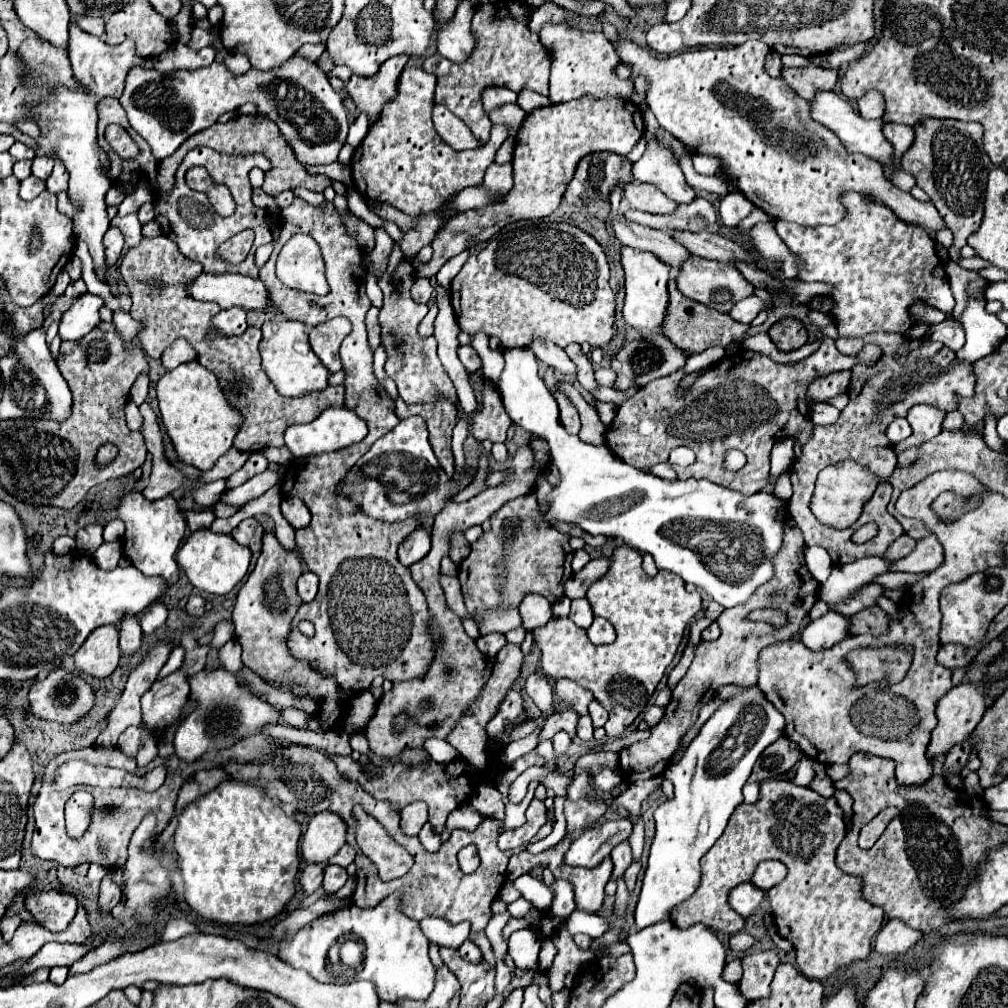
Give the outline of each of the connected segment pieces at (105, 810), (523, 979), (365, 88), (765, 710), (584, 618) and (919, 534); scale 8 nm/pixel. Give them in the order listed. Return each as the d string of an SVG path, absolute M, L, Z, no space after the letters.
M253 735L253 737L245 737L241 739L235 747L231 749L221 749L221 751L211 751L207 753L207 757L203 759L197 759L195 763L181 763L177 757L169 757L165 761L167 765L167 779L165 783L153 791L153 793L147 793L147 791L139 791L139 789L89 789L89 793L93 795L95 799L95 807L93 807L93 815L91 815L91 823L85 831L83 837L79 839L71 839L65 831L65 815L63 815L63 809L65 809L65 793L57 793L53 789L53 771L55 771L55 763L49 763L45 767L47 771L47 779L43 779L43 787L39 789L39 795L33 803L33 811L35 811L35 831L33 831L33 839L31 839L31 853L39 859L45 859L45 861L55 861L63 867L75 867L75 865L81 865L81 863L97 863L105 869L115 869L115 867L123 867L125 861L127 861L127 847L129 847L129 841L131 841L131 835L133 831L137 829L137 825L141 823L141 819L147 815L147 813L153 813L157 817L157 827L155 827L155 835L159 835L169 819L173 817L173 811L175 811L175 801L177 801L177 793L183 785L183 781L189 779L191 773L199 771L199 769L205 769L205 767L217 767L217 765L223 765L227 761L239 761L239 763L247 763L253 759L253 755L265 755L271 751L271 745L273 745L273 739L267 735Z
M539 968L535 969L535 971L523 971L521 969L517 969L515 975L513 975L513 979L511 979L511 983L507 985L507 989L505 989L505 993L503 993L503 1001L509 997L509 993L511 993L513 989L530 985L534 976L538 973L540 973Z
M395 55L393 59L389 59L379 67L377 75L371 75L371 77L353 75L351 81L345 85L357 109L365 111L371 123L381 113L381 107L397 93L397 79L403 67L407 65L407 61L409 61L409 55Z
M743 685L741 689L739 695L719 705L701 727L701 733L685 749L681 761L665 771L665 777L675 787L675 797L661 803L653 813L657 831L635 907L637 929L669 921L671 909L695 893L701 877L699 861L723 835L729 817L743 803L741 789L751 775L751 767L761 751L783 735L785 719L765 699L763 691L757 685Z
M575 599L571 603L571 613L569 613L569 619L581 627L581 629L589 629L589 625L593 623L593 611L587 603L587 599Z
M893 511L893 517L901 523L901 527L903 527L905 535L909 535L909 537L913 537L913 539L923 539L923 537L931 535L931 531L929 531L929 529L923 525L923 521L919 521L919 519L899 517L899 513L897 513L897 511Z

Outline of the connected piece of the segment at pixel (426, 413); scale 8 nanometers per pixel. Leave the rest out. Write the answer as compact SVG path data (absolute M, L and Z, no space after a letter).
M443 395L437 397L435 403L423 405L407 405L403 401L395 401L395 415L421 415L427 423L429 443L433 453L437 455L439 465L447 471L449 479L455 475L453 453L451 453L451 431L457 423L457 407Z

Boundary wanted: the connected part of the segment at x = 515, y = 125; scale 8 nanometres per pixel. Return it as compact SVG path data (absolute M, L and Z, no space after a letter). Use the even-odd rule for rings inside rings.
M505 103L497 109L493 109L489 113L489 119L491 123L505 123L505 125L511 125L511 137L515 137L517 129L521 127L523 119L527 117L527 113L519 107L519 105L513 105L513 103Z

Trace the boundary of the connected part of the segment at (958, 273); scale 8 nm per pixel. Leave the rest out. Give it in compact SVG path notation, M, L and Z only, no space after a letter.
M949 261L945 267L947 267L947 277L949 277L949 283L951 283L951 291L953 291L955 301L957 301L953 313L959 315L959 313L965 309L965 299L967 299L965 287L967 287L967 283L969 283L971 279L977 279L979 275L977 275L975 271L967 271L967 269L959 267L959 265L953 263L953 261Z

